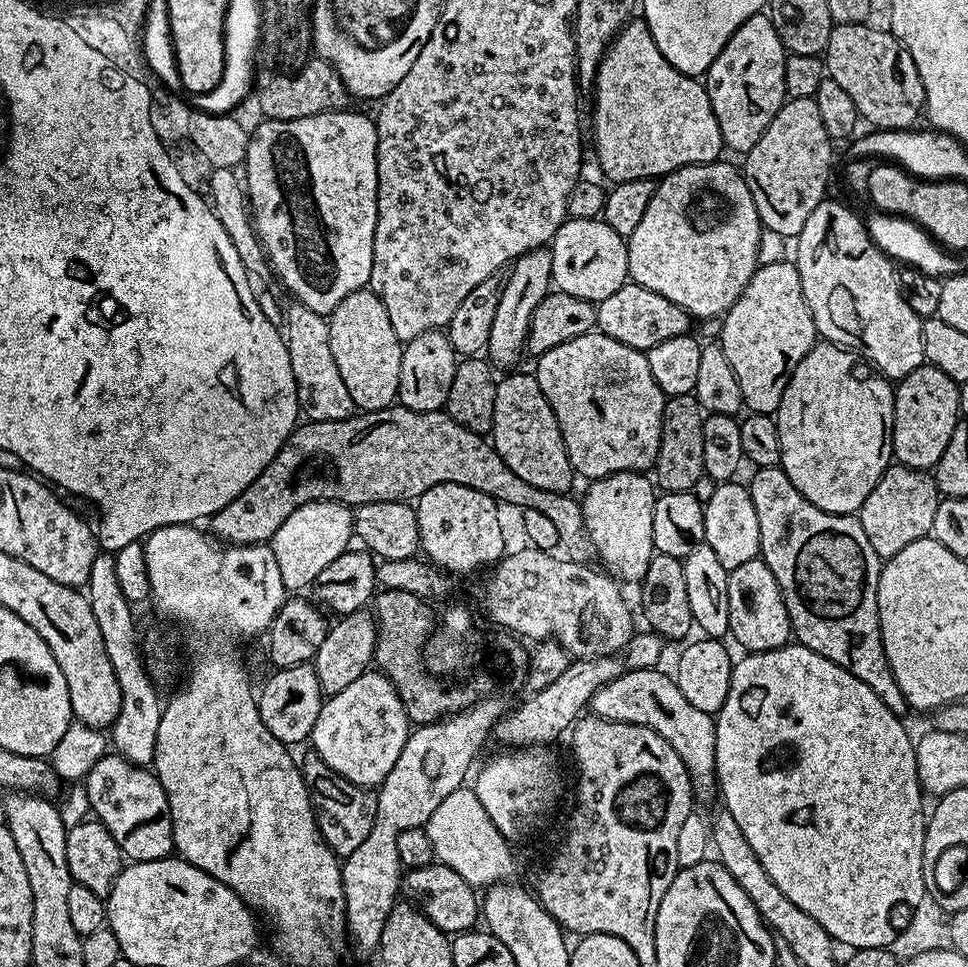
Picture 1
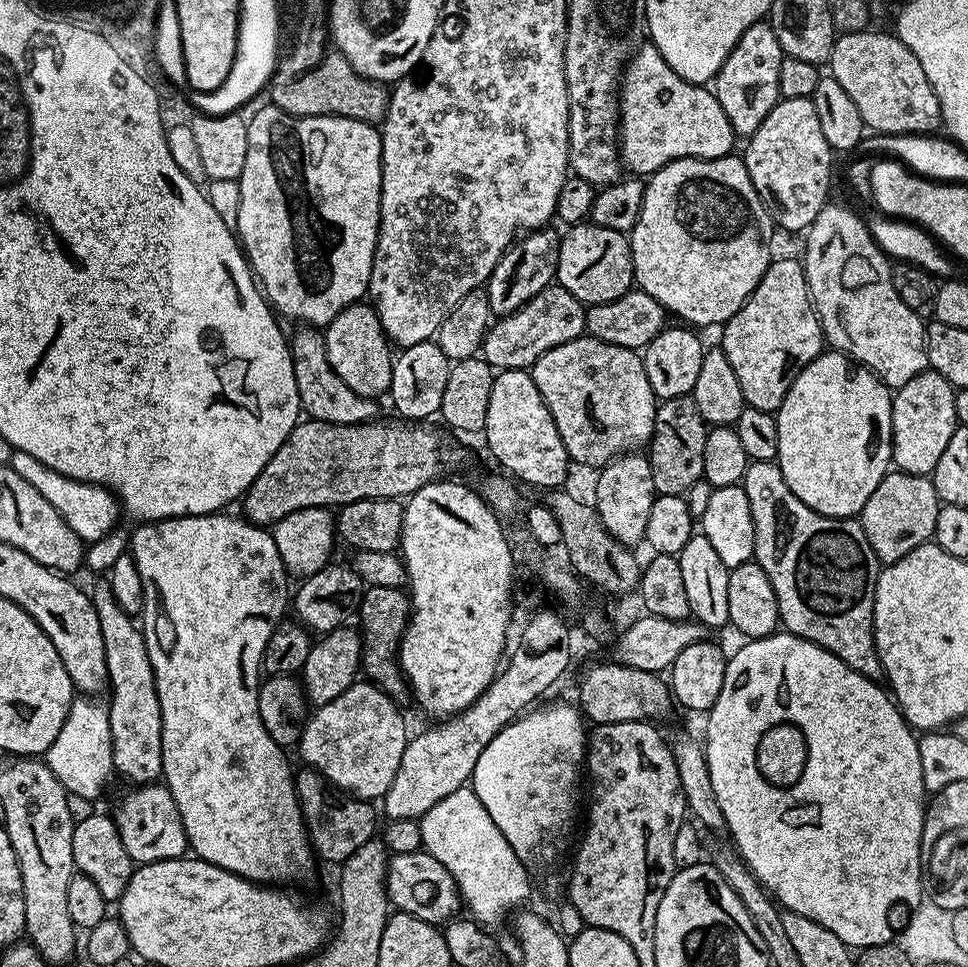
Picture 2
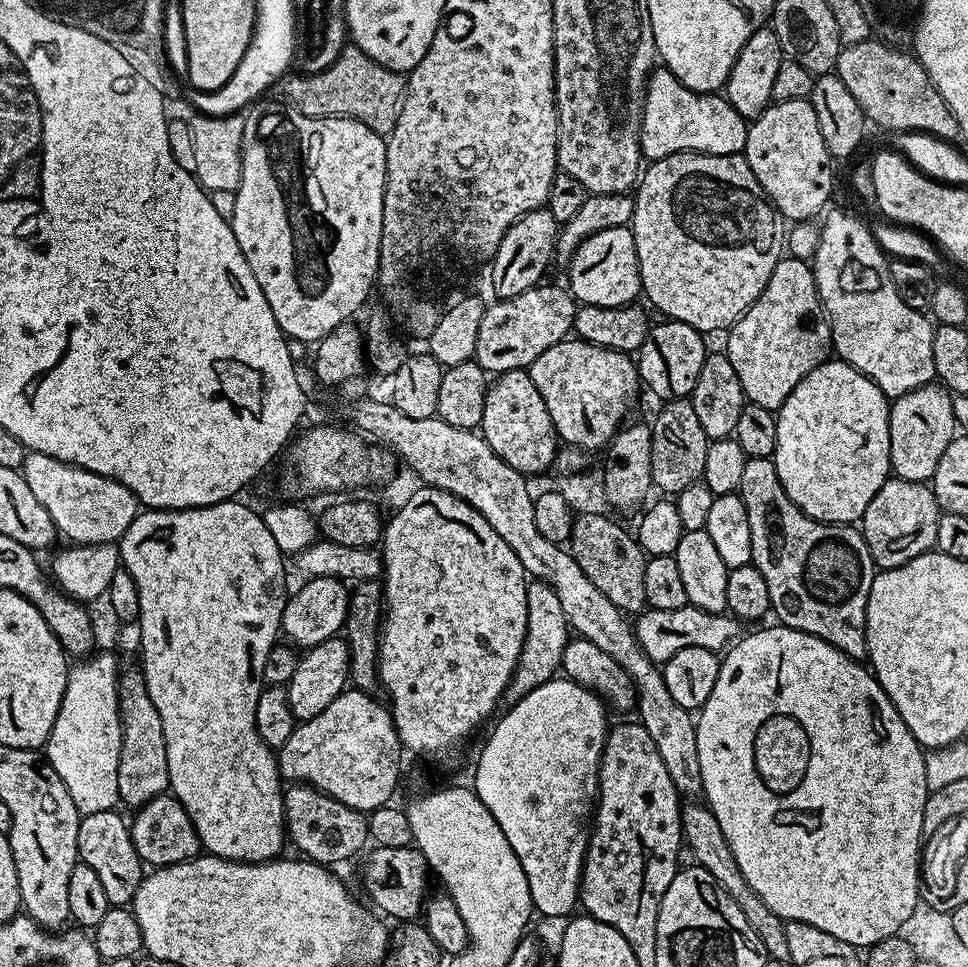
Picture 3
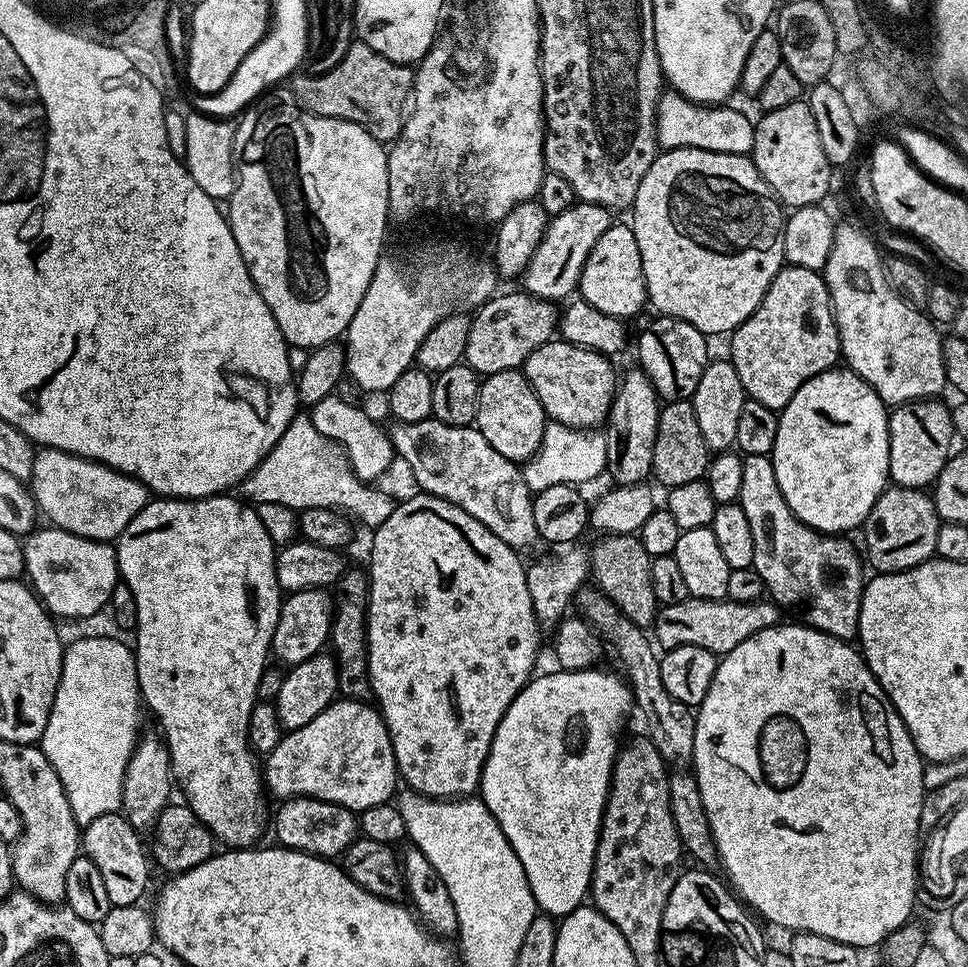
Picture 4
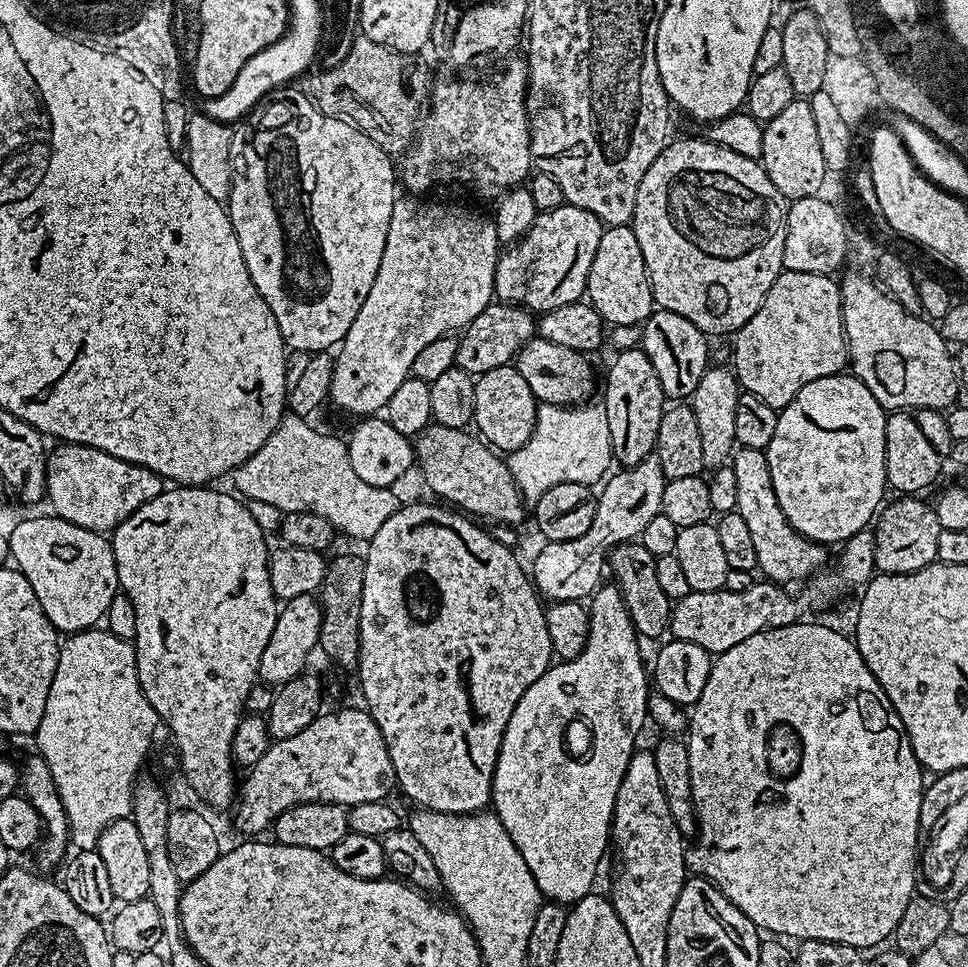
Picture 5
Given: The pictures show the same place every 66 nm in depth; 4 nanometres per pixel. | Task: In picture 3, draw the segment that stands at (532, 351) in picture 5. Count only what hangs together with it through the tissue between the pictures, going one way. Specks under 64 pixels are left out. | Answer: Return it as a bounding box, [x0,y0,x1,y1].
[526,338,642,454]

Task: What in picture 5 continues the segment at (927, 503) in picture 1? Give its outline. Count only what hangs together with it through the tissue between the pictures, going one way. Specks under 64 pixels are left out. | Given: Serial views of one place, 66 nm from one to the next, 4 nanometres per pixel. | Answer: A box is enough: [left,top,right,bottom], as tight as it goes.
[874,494,941,576]

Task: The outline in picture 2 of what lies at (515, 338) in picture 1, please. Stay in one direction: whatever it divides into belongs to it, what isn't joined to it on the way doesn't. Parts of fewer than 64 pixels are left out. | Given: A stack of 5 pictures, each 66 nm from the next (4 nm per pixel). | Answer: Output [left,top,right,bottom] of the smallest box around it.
[486,226,560,314]

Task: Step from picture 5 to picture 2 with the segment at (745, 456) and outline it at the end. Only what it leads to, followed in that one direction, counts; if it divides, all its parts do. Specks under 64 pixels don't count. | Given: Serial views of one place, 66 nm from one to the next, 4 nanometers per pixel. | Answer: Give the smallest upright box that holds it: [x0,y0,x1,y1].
[742,460,884,681]

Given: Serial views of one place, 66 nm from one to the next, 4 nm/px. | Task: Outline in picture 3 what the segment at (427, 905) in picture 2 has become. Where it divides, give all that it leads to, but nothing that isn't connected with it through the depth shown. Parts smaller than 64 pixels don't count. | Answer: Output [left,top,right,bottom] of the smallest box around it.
[363,846,430,922]

